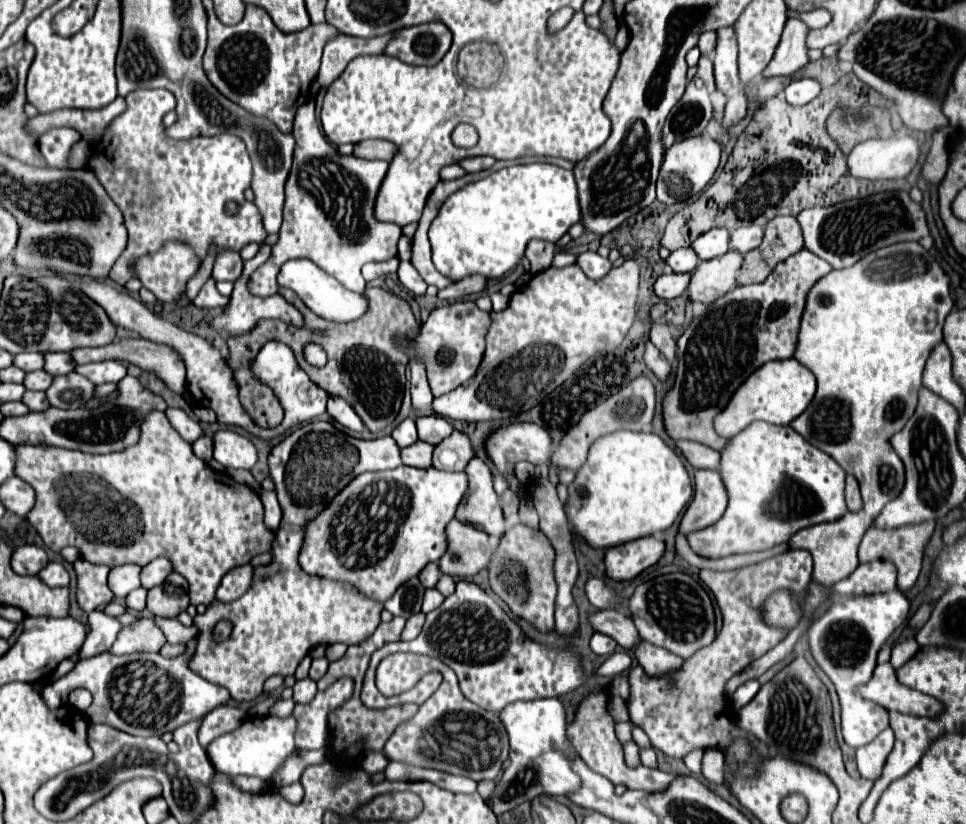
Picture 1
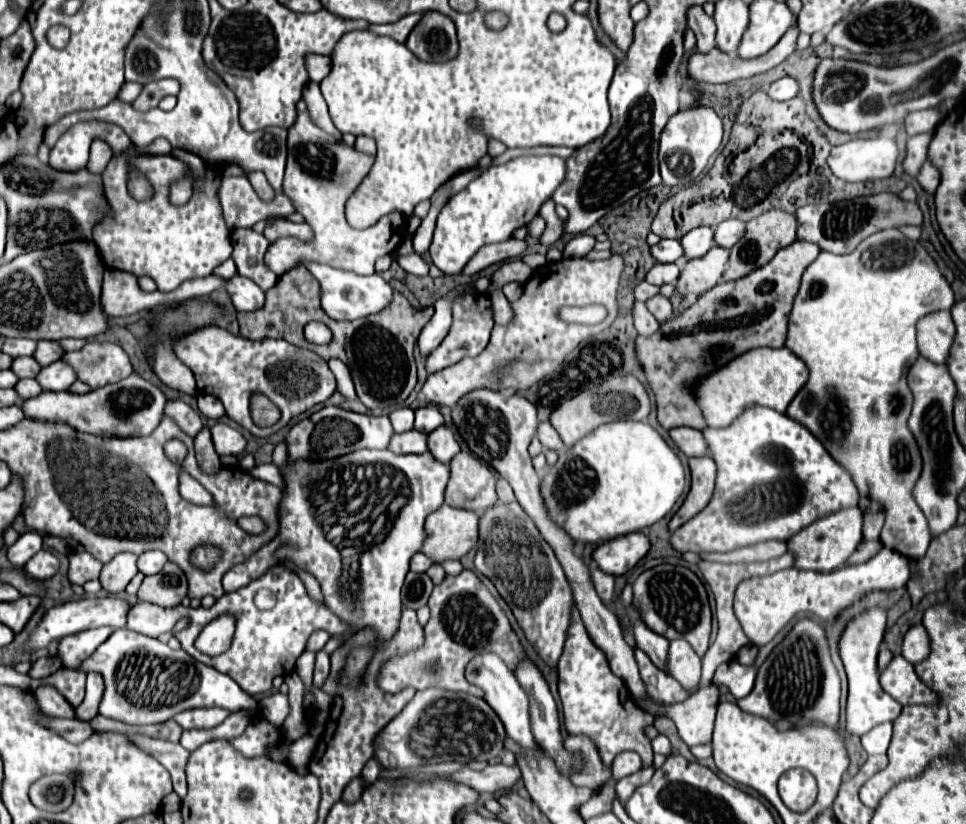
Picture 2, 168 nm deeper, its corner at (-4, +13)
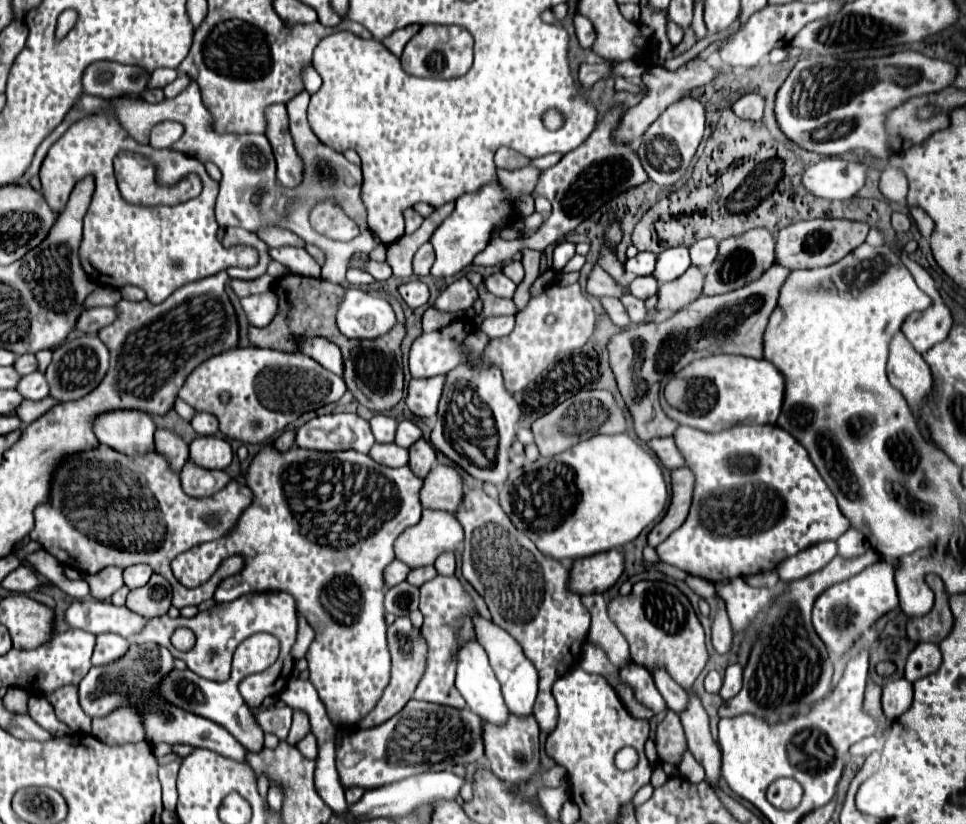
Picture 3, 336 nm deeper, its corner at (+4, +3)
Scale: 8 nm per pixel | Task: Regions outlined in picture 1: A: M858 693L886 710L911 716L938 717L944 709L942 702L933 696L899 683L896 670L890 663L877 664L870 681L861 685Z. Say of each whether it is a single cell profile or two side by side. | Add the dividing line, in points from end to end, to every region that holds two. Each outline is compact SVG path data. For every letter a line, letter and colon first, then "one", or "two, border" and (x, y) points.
A: one

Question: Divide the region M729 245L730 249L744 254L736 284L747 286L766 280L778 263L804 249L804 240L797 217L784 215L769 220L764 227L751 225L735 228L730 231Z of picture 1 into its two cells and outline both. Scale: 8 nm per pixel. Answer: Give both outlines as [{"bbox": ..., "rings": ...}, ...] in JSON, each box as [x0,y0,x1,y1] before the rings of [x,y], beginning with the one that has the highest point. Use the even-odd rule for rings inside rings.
[{"bbox":[736,215,804,286],"rings":[[[784,215],[769,220],[763,227],[762,243],[758,248],[753,248],[744,255],[740,273],[736,277],[736,284],[747,286],[763,282],[775,270],[778,263],[783,262],[792,254],[797,254],[802,249],[804,249],[804,240],[797,217]]]},{"bbox":[730,225,763,254],"rings":[[[751,225],[735,228],[730,231],[730,249],[746,254],[753,248],[758,248],[763,239],[763,227]]]}]

